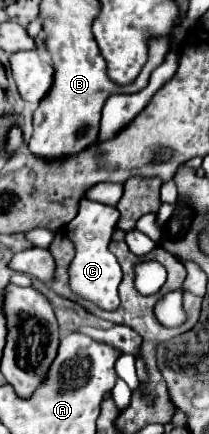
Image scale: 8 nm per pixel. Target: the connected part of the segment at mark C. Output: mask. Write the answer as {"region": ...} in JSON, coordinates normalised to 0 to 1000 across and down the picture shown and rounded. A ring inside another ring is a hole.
{"region":[[[388,459],[378,463],[378,491],[368,500],[311,523],[311,541],[340,546],[359,560],[359,597],[330,611],[330,638],[340,638],[340,661],[368,680],[388,680],[416,694],[445,694],[483,712],[541,717],[569,703],[560,684],[560,661],[579,652],[579,615],[550,597],[550,588],[512,574],[531,541],[550,532],[569,505],[569,486],[550,477],[502,477],[493,468]]]}

